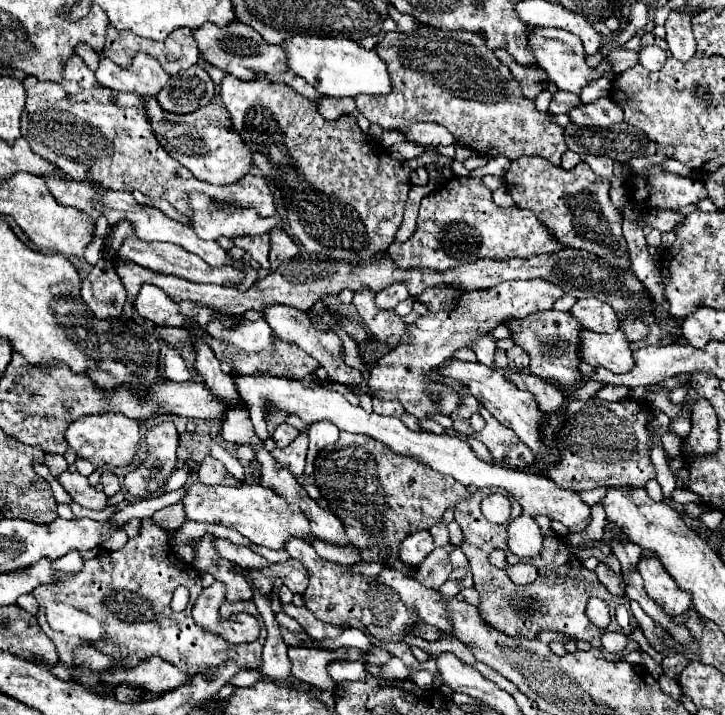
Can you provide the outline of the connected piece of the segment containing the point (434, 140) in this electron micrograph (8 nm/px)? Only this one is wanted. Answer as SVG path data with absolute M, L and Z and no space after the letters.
M424 122L410 126L410 128L404 132L404 136L406 136L408 140L416 142L416 144L422 144L422 146L428 146L428 144L432 144L432 146L440 146L440 144L444 144L444 146L448 146L448 144L458 144L456 138L454 138L444 126L424 124Z

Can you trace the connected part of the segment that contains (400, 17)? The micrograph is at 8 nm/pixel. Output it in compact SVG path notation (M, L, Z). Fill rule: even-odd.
M390 8L390 16L398 24L398 32L412 32L412 30L420 28L420 22L416 18L412 18L408 14L400 14L396 8Z

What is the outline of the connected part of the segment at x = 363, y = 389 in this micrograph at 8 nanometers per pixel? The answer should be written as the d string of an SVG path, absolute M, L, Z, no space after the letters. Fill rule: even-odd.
M270 304L270 306L266 306L266 308L264 308L264 320L270 324L270 328L274 330L274 334L276 334L278 338L282 338L284 342L290 342L290 344L300 346L304 352L308 352L312 358L316 358L316 360L320 362L320 366L328 372L328 376L330 376L334 382L346 384L350 390L354 390L356 396L358 396L360 406L362 406L366 412L372 412L372 396L368 394L368 386L362 382L362 380L364 380L364 378L362 378L362 372L360 372L360 370L354 370L354 368L350 368L350 366L346 366L346 364L340 360L342 340L340 340L332 330L328 330L328 332L318 330L318 328L310 322L310 318L308 318L304 312L300 312L300 310L292 308L292 306L284 306L284 304Z

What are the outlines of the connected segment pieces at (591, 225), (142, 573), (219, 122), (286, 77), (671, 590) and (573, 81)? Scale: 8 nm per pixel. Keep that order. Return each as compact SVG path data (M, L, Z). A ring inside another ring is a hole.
M524 156L510 164L504 174L504 186L516 206L532 210L548 228L548 234L564 248L586 250L604 258L614 268L630 270L628 246L622 236L622 216L610 200L610 182L596 176L586 162L580 162L572 170L564 170L538 156Z
M146 518L142 526L142 534L130 538L124 548L116 552L104 552L88 560L84 570L78 572L76 576L66 576L50 586L38 586L32 594L38 600L39 609L36 618L40 620L44 634L56 644L60 662L62 664L66 662L72 678L82 684L90 684L90 686L100 684L100 674L80 674L74 668L72 650L78 644L76 638L66 638L62 634L56 634L44 620L45 607L53 605L54 602L68 602L66 604L72 604L78 610L84 610L94 616L98 614L98 620L106 632L104 632L104 640L98 640L94 644L104 654L114 656L116 666L136 666L140 660L146 660L150 656L160 656L172 662L176 668L184 670L186 674L208 674L210 668L220 666L226 660L234 660L242 668L258 668L262 660L260 656L262 656L267 630L254 602L252 600L225 602L224 606L220 607L220 616L223 619L229 618L232 614L246 612L250 608L250 614L254 615L260 626L260 638L256 642L238 644L232 648L226 640L208 634L200 626L196 626L196 622L190 616L190 608L192 608L190 604L180 614L174 614L170 610L170 600L178 586L188 586L188 590L192 590L190 602L196 602L196 598L200 596L198 570L192 564L182 562L176 556L176 552L170 548L168 534L150 518Z
M144 98L146 118L166 152L186 166L198 180L210 184L232 184L244 178L252 168L250 150L230 126L230 114L224 106L208 104L190 114L166 112L156 98Z
M230 22L228 26L216 26L216 24L204 24L202 28L194 30L194 38L198 42L198 48L202 50L202 56L214 64L216 68L220 68L226 74L232 74L240 80L248 80L248 78L268 78L270 82L284 82L290 88L294 88L298 94L306 96L308 100L312 100L314 104L320 104L322 94L318 94L316 90L312 90L312 86L308 86L308 82L304 82L304 78L296 76L290 68L286 68L284 64L280 64L280 54L284 54L284 50L276 44L268 44L258 32L254 32L252 28L246 28L242 22Z
M642 556L638 562L638 572L644 580L646 594L654 598L666 614L684 614L690 608L690 594L680 590L676 582L672 582L656 556Z
M534 26L534 28L528 28L528 42L532 46L532 54L536 54L536 62L548 72L550 80L564 92L574 92L574 94L580 94L580 90L600 78L606 70L606 64L602 62L600 68L588 68L586 62L584 62L584 48L582 48L582 42L578 36L566 32L566 30L558 30L558 28L542 28L542 26Z

